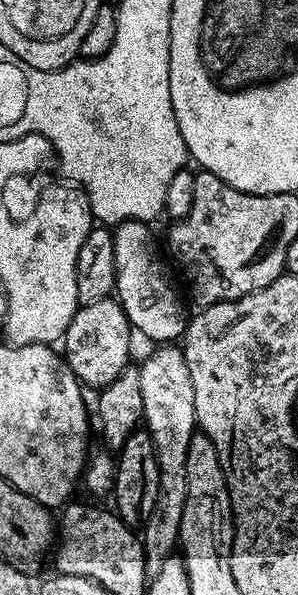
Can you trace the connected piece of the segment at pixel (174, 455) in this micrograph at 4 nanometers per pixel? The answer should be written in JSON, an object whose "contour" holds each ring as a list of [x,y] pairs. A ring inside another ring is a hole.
{"contour":[[[160,345],[148,355],[145,363],[139,364],[142,377],[142,405],[144,406],[143,426],[152,439],[158,461],[158,501],[154,501],[154,510],[142,528],[142,542],[144,545],[144,560],[149,576],[156,575],[162,569],[166,557],[170,557],[177,550],[180,541],[180,526],[182,513],[186,509],[186,452],[190,449],[190,437],[198,434],[196,414],[194,413],[194,385],[190,381],[190,369],[186,369],[186,357],[183,350],[176,345]]]}

